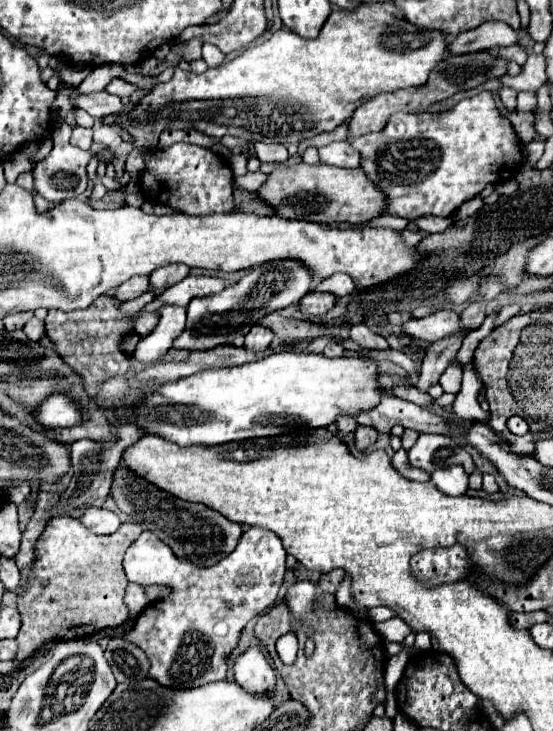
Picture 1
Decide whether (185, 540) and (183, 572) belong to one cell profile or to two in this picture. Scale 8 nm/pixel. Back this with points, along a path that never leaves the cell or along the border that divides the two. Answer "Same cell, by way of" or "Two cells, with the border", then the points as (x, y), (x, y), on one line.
Two cells, with the border (147, 530), (152, 531), (163, 543), (166, 543), (177, 559), (182, 560), (182, 562), (191, 562), (192, 566), (212, 567), (224, 559)

